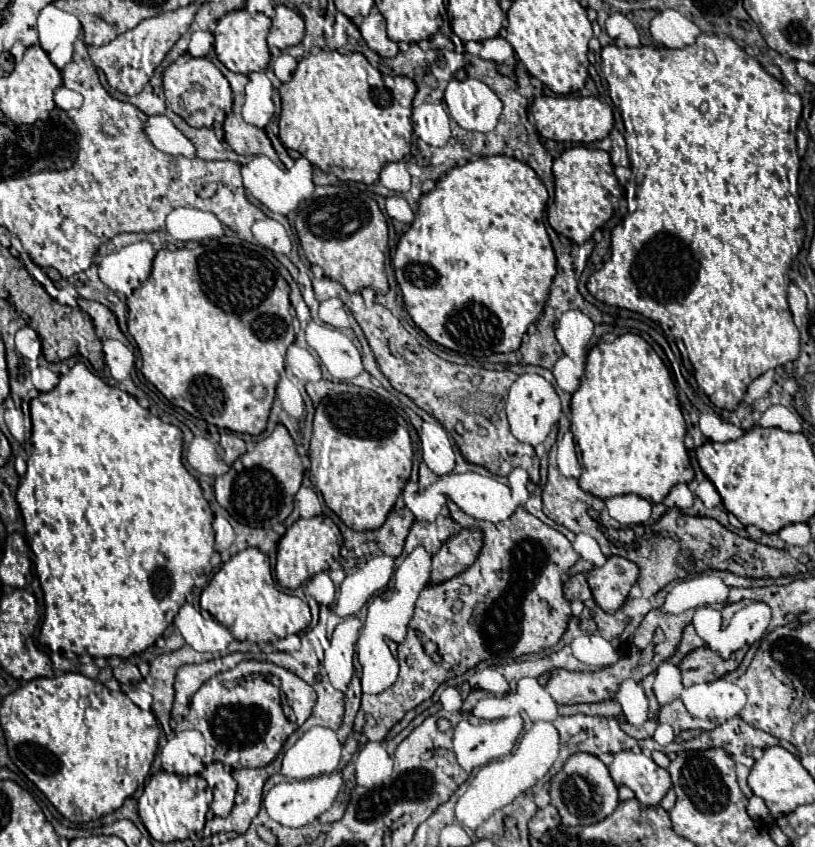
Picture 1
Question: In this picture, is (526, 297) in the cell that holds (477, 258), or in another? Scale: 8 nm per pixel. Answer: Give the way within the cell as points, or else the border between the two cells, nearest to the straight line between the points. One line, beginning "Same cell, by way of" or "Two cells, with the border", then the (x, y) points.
Same cell, by way of (505, 293)

